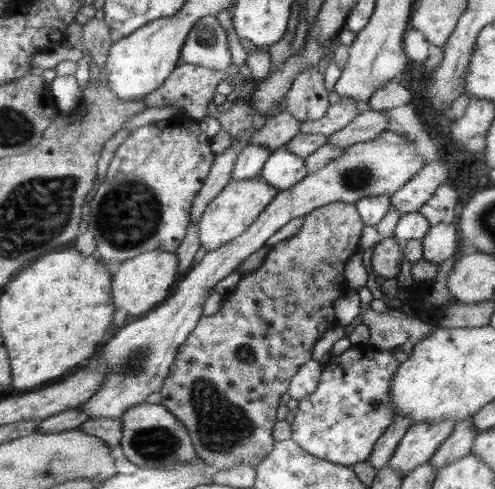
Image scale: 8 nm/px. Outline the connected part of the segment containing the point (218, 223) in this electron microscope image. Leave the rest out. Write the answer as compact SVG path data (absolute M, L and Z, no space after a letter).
M262 179L230 180L221 194L206 206L202 218L197 222L198 236L207 251L216 250L222 244L240 236L268 207L278 194L278 189L264 183Z

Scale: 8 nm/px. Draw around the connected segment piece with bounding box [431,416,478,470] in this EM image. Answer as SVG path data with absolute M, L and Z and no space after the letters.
M468 417L455 424L454 430L446 440L436 449L432 455L431 464L440 470L443 466L471 454L470 449L473 447L475 436L478 434L473 426L473 418Z

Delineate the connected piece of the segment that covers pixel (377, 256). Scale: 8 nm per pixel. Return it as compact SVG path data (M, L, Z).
M385 237L373 247L371 257L373 272L378 277L392 279L401 272L403 251L398 247L394 237Z

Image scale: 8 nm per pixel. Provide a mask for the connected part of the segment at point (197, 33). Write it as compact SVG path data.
M216 15L203 16L187 34L181 50L182 60L212 70L226 70L232 63L226 33Z

